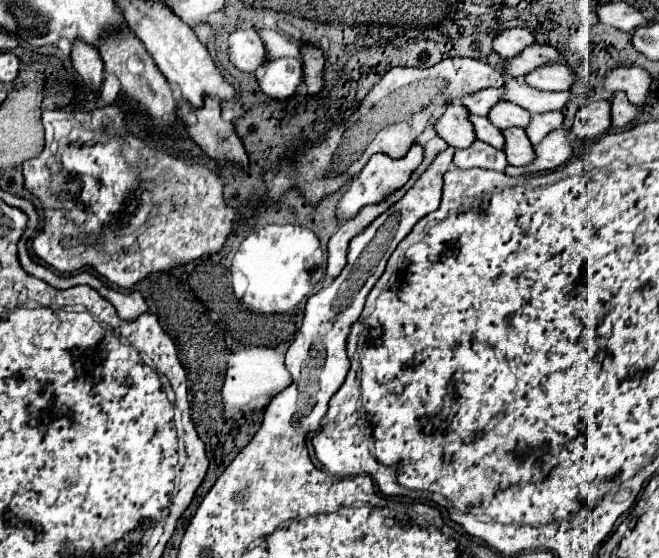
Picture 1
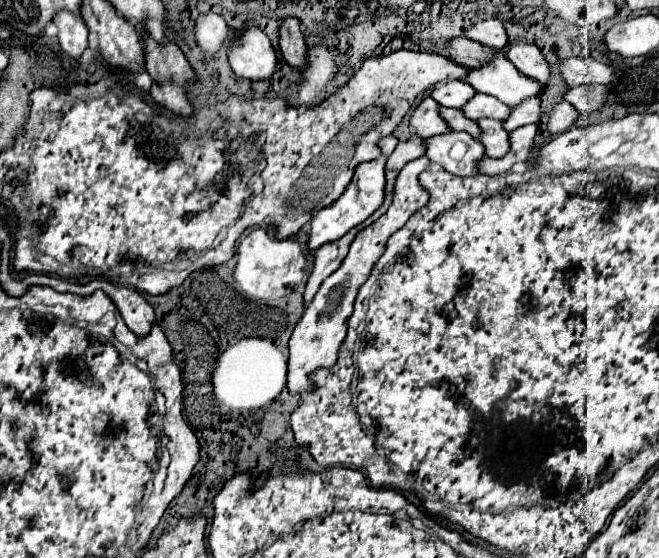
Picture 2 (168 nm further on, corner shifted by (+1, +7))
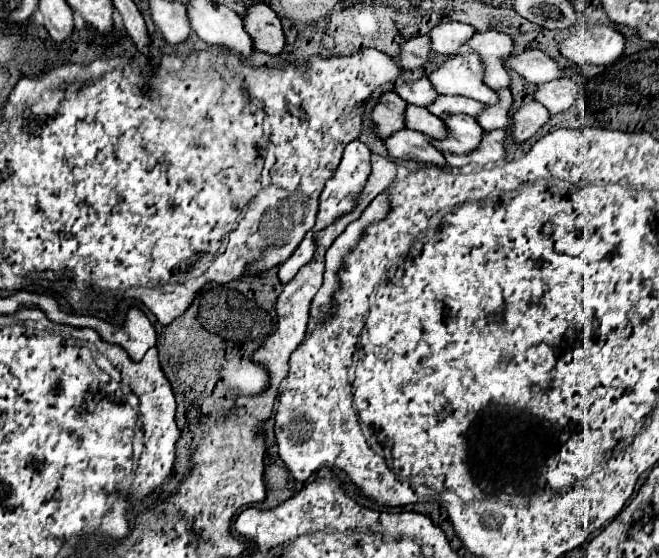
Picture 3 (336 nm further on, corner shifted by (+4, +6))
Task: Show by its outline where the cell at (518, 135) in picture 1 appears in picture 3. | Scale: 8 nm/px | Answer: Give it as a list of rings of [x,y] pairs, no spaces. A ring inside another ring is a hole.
[[[455,114],[445,118],[445,124],[449,128],[447,140],[435,140],[435,148],[451,154],[469,154],[475,148],[479,148],[483,140],[483,128],[479,128],[479,122],[465,114]]]

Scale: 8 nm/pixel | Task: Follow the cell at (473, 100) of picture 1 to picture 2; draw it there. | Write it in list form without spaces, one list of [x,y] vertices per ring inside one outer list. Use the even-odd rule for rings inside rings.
[[[446,81],[442,85],[436,85],[430,91],[430,97],[434,101],[438,101],[442,107],[454,107],[460,109],[462,103],[466,103],[466,99],[470,99],[470,95],[474,95],[476,91],[470,91],[470,87],[466,87],[466,83],[462,81]]]

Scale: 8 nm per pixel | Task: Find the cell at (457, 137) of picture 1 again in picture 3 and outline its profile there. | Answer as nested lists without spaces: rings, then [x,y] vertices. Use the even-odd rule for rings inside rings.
[[[387,92],[381,96],[381,102],[373,110],[373,122],[377,124],[379,138],[387,138],[403,130],[403,108],[407,108],[407,102],[399,94]]]

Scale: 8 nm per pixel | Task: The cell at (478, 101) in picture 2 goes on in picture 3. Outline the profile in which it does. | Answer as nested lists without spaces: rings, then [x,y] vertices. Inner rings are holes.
[[[439,96],[429,106],[429,110],[435,116],[441,116],[441,118],[447,118],[447,116],[453,116],[453,114],[479,116],[479,112],[483,112],[483,108],[485,108],[485,104],[479,104],[477,100],[471,100],[471,98],[465,98],[465,96]]]

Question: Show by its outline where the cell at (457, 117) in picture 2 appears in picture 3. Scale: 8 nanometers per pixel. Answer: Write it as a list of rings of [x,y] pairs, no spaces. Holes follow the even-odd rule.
[[[409,104],[407,106],[405,128],[417,130],[417,132],[425,132],[425,134],[429,134],[433,138],[447,136],[447,130],[445,130],[443,120],[439,116],[431,114],[427,108],[421,108],[421,106],[415,106],[415,104]]]

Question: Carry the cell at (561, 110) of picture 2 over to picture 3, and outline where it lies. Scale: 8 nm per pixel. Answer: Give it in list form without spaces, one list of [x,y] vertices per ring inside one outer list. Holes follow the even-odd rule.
[[[529,102],[523,108],[519,108],[513,114],[513,122],[515,122],[515,130],[513,136],[517,142],[525,142],[531,136],[537,134],[537,130],[541,126],[545,126],[549,122],[549,112],[547,108],[543,108],[539,102]]]

